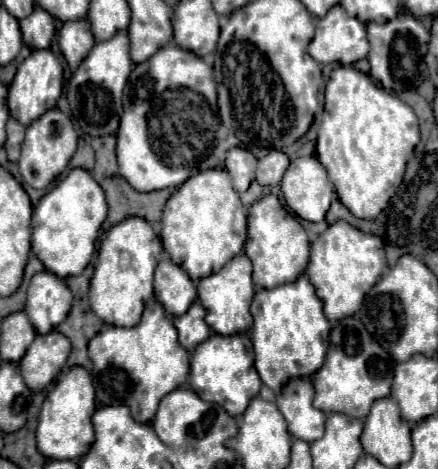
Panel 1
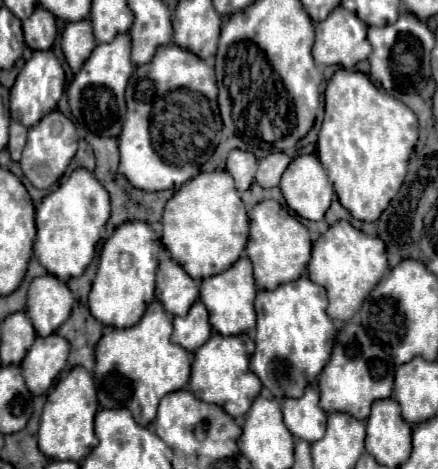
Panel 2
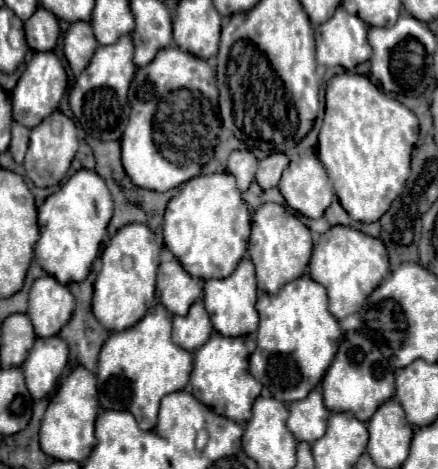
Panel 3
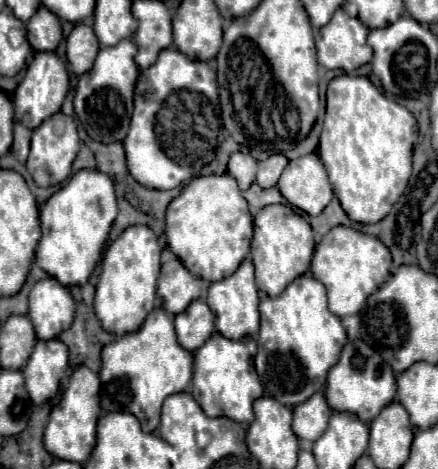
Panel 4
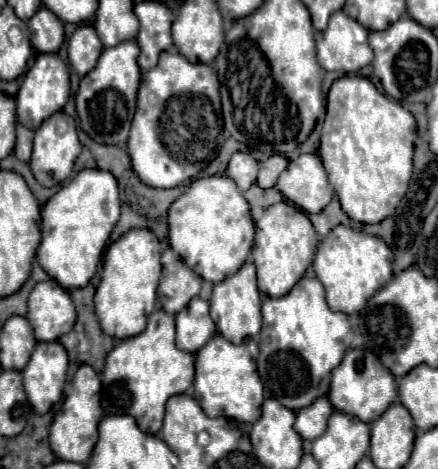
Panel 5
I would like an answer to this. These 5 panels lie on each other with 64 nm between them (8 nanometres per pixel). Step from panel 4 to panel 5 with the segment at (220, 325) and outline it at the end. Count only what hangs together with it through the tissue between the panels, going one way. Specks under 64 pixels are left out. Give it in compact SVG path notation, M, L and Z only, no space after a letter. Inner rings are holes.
M248 260L240 268L240 272L228 276L228 280L222 280L220 284L214 286L214 292L210 298L210 316L216 322L218 332L226 340L232 340L234 344L240 344L246 338L258 336L262 326L262 316L260 316L260 292L256 286L256 268L252 260Z

